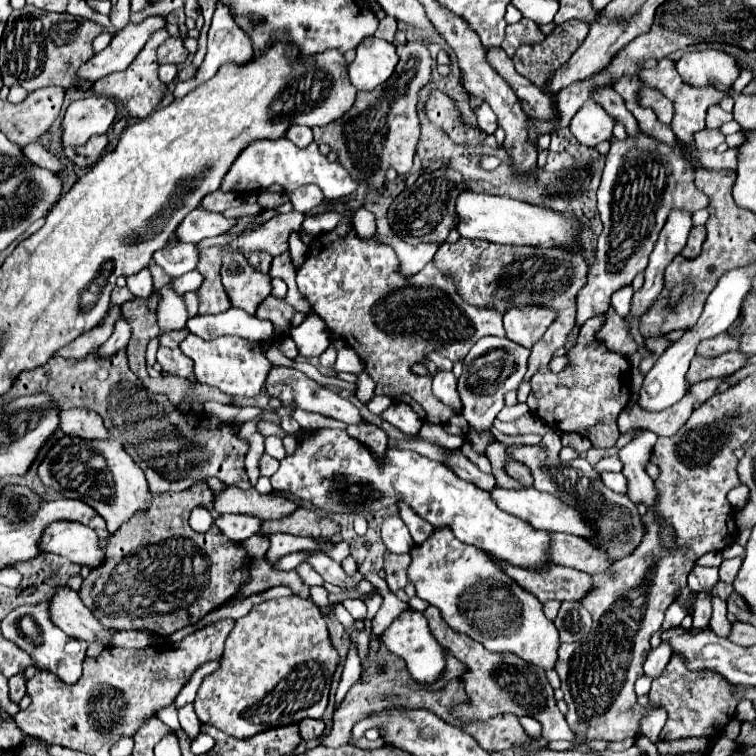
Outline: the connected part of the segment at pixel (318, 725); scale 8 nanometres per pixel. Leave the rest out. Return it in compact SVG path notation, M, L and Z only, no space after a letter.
M302 719L302 721L298 723L298 727L300 727L302 739L318 739L318 735L322 735L322 731L324 731L324 721Z

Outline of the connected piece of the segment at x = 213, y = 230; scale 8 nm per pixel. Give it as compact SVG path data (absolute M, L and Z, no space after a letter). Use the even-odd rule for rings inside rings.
M202 207L192 209L176 229L176 239L186 243L198 243L206 237L216 237L228 231L234 219L224 219L220 213L206 211Z

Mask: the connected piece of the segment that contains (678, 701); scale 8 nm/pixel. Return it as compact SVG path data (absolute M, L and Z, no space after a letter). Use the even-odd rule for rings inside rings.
M672 655L670 663L662 671L662 675L652 681L652 689L648 693L650 705L664 707L668 711L668 721L658 735L658 743L678 741L686 737L716 737L724 733L724 725L734 719L734 709L738 705L738 695L730 693L730 683L726 683L718 673L712 671L688 671L682 665L678 655Z

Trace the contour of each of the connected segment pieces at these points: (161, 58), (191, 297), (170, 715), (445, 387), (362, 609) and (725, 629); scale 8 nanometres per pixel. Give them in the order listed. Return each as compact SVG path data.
M168 37L160 47L158 47L158 63L174 63L174 65L180 65L188 59L188 51L184 49L182 41L180 39L174 39L174 37Z
M196 291L187 292L183 295L183 299L190 317L198 314L199 299Z
M174 703L168 705L168 707L164 707L158 711L156 716L166 725L168 725L172 729L178 729L180 727L180 723L178 720L178 711L173 705Z
M438 371L438 373L434 375L434 395L436 395L444 405L450 405L456 415L460 415L460 411L462 411L462 401L460 401L460 397L458 397L454 373Z
M344 599L342 605L354 619L366 619L366 605L360 599Z
M712 597L712 621L710 621L710 629L716 631L720 637L728 637L732 623L727 619L726 602L718 597Z

